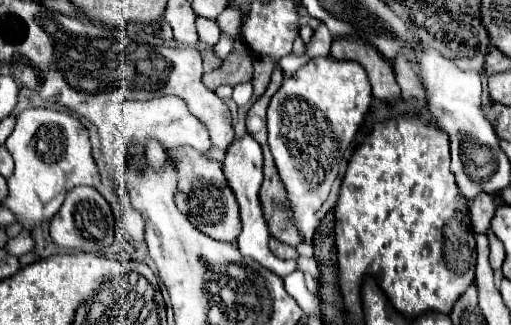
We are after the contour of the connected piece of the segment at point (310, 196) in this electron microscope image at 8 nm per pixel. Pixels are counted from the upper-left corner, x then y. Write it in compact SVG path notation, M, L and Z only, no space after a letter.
M328 55L310 59L288 77L268 105L268 145L280 179L288 189L294 221L306 243L312 243L318 225L316 211L326 201L342 155L352 143L370 103L372 91L360 63L338 61Z

